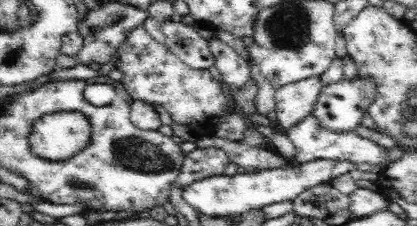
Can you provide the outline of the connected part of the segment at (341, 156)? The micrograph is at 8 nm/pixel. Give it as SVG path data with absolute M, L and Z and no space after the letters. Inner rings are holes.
M308 115L307 119L300 121L297 125L288 128L284 133L292 140L296 147L296 153L291 160L293 164L306 163L315 159L338 159L338 161L346 160L356 163L369 163L370 165L381 165L386 161L388 155L388 148L364 139L357 135L357 133L336 133L332 134L316 124L316 120Z

